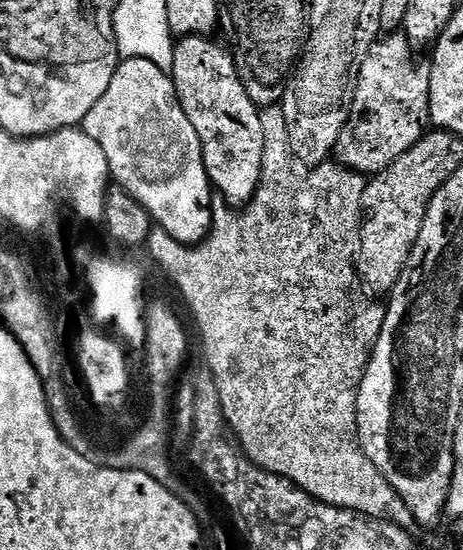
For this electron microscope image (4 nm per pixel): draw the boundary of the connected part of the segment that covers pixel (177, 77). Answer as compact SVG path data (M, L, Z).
M192 36L179 38L175 42L175 55L169 64L171 81L175 84L175 91L179 97L181 108L185 116L189 116L189 124L197 132L203 149L203 163L207 175L211 177L211 185L216 191L223 193L222 201L231 208L242 208L251 201L257 192L261 172L263 171L263 129L261 120L264 115L260 107L249 96L235 70L235 60L230 49L218 46L207 36Z

